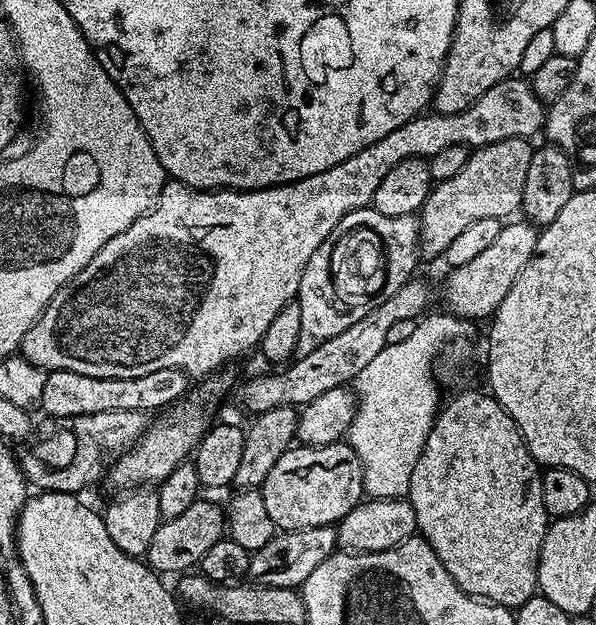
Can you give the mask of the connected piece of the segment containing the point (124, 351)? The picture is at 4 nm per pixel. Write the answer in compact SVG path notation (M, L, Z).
M510 78L491 86L491 90L487 90L487 94L480 96L465 112L457 112L453 116L422 114L416 116L411 122L403 122L399 130L391 130L387 138L379 138L379 142L371 142L363 150L359 150L359 154L339 162L339 166L331 166L331 170L311 174L307 178L290 184L276 184L273 188L248 190L202 190L170 179L163 186L160 200L145 215L131 222L131 226L127 226L123 234L115 234L115 238L111 238L111 242L107 242L107 246L103 246L103 250L99 250L99 254L95 254L95 258L91 258L91 262L87 262L87 266L83 266L79 274L75 274L75 278L68 280L57 291L55 298L51 298L51 302L43 310L41 317L33 323L31 330L27 330L19 349L20 355L27 357L35 366L49 372L67 370L75 374L87 374L91 378L143 378L143 374L155 374L155 370L164 368L177 368L190 378L208 378L214 375L221 370L217 368L223 367L228 360L235 359L240 352L249 352L252 348L254 351L260 345L267 326L271 326L271 322L275 319L275 314L279 314L283 306L294 303L299 290L299 282L303 278L303 270L307 262L311 262L311 254L315 254L315 250L323 246L327 234L331 234L331 230L335 230L335 226L343 222L347 214L372 205L375 190L379 190L379 182L383 182L383 177L387 175L387 170L391 170L391 166L395 166L400 160L416 160L434 156L439 154L439 150L447 150L447 146L456 144L463 144L472 150L495 142L503 142L512 136L533 138L536 132L540 133L545 127L546 105L542 104L541 99L533 93L533 85L528 79L517 79Z

